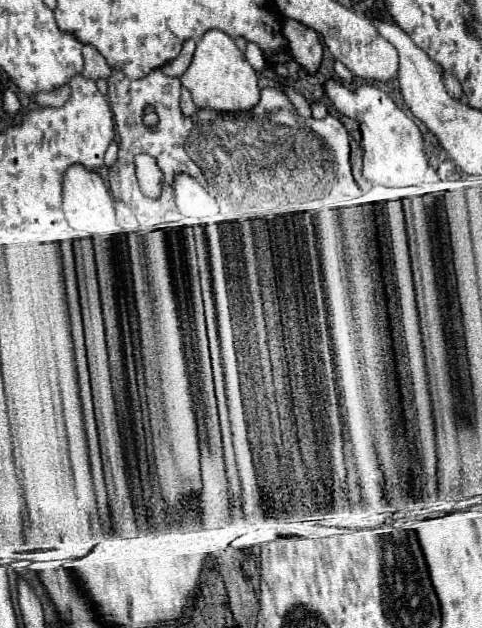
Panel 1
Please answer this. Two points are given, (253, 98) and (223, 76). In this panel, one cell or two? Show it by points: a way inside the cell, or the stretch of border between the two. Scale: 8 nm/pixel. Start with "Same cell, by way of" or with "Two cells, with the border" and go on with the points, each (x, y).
Same cell, by way of (238, 86)

